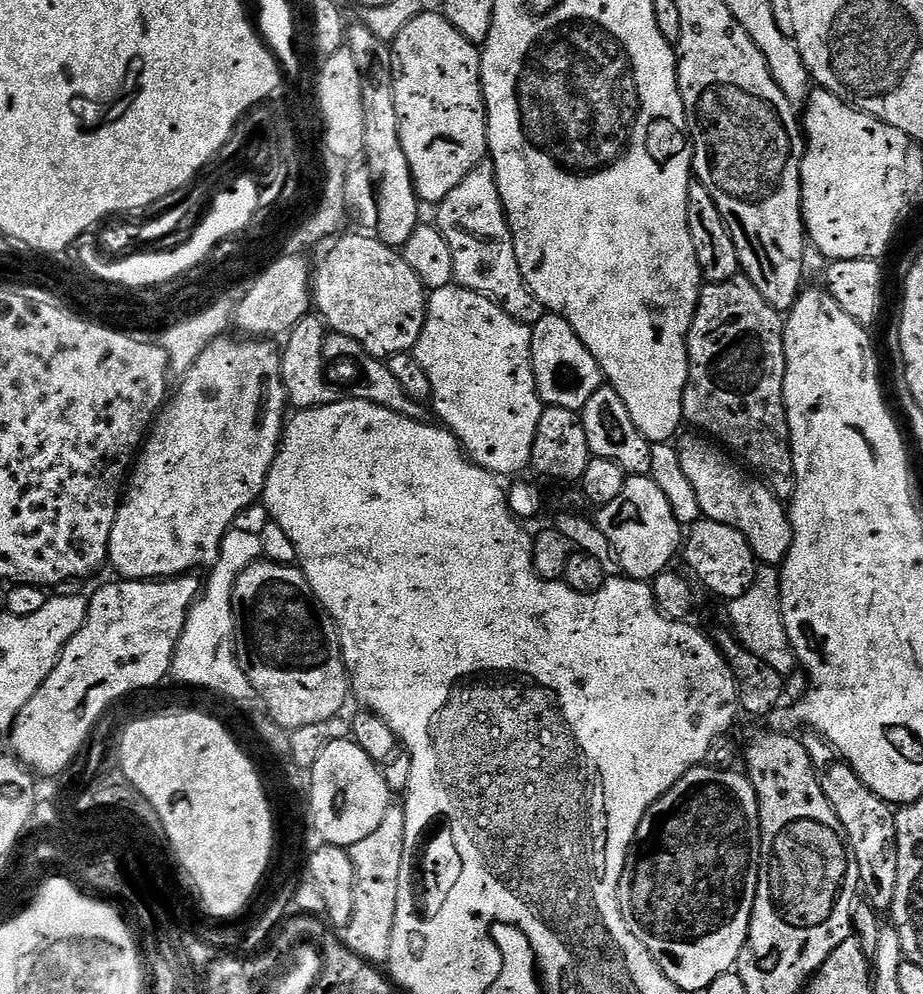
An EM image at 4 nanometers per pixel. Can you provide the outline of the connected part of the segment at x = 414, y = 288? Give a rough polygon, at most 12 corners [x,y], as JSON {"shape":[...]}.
{"shape":[[372,234],[319,249],[311,303],[369,356],[412,352],[422,282]]}

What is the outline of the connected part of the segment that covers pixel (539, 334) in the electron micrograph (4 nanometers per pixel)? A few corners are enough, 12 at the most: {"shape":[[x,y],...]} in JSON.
{"shape":[[566,318],[532,330],[534,382],[549,408],[580,412],[602,387]]}

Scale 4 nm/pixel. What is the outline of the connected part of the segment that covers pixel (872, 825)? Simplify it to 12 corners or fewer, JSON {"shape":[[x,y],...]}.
{"shape":[[811,730],[806,754],[884,914],[898,882],[896,812]]}

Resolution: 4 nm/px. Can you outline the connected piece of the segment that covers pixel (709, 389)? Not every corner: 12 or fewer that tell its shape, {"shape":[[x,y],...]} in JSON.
{"shape":[[705,283],[684,418],[788,502],[782,313]]}

